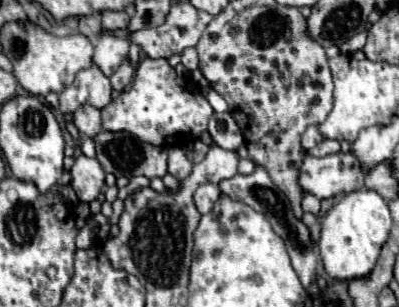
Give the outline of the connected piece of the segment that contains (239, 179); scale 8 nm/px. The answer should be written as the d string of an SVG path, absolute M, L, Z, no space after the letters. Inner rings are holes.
M257 167L255 173L251 173L251 175L235 175L231 179L225 179L225 181L219 183L219 189L221 189L221 193L229 195L231 199L243 201L249 207L253 207L257 213L263 213L269 219L273 231L285 241L287 253L291 257L291 265L297 271L297 277L301 279L303 287L309 287L309 283L317 283L317 279L319 279L317 257L315 257L317 249L311 241L311 233L309 233L307 225L293 215L293 211L289 207L289 199L285 199L285 193L269 179L269 175L263 167Z

